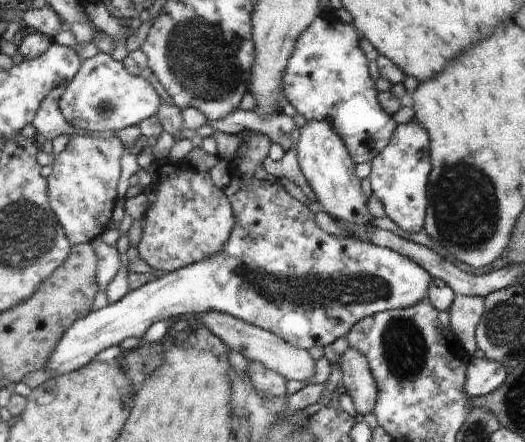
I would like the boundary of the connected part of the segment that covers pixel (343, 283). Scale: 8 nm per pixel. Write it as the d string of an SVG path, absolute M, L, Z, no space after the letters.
M253 133L244 138L230 161L231 183L224 189L230 202L233 202L236 224L226 248L210 260L172 271L164 277L153 278L120 302L109 304L77 320L54 350L48 370L54 370L58 375L72 373L96 360L98 354L110 346L116 347L132 337L144 338L144 334L160 320L186 314L202 316L212 311L232 314L234 318L273 332L301 349L312 346L324 348L340 336L346 336L353 325L363 318L382 311L416 306L418 302L429 298L434 278L413 259L371 242L334 236L322 230L308 206L294 200L282 188L278 177L262 168L262 160L268 156L270 141L264 134Z

